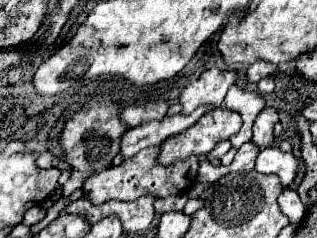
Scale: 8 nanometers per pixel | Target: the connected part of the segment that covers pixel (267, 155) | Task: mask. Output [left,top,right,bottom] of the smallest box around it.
[257,147,297,187]

